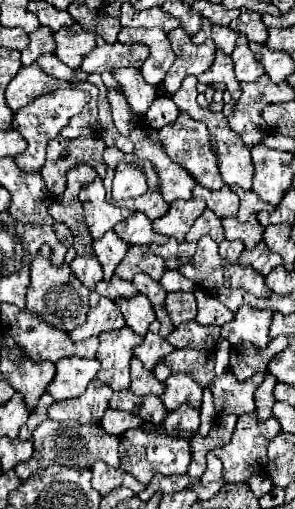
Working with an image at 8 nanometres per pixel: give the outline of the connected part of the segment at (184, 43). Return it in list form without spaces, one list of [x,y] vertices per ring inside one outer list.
[[[175,28],[173,32],[169,32],[169,40],[173,44],[177,58],[169,68],[163,84],[167,88],[167,94],[175,94],[187,76],[199,76],[201,72],[211,68],[215,60],[215,44],[213,40],[193,44],[191,36],[183,28]]]

